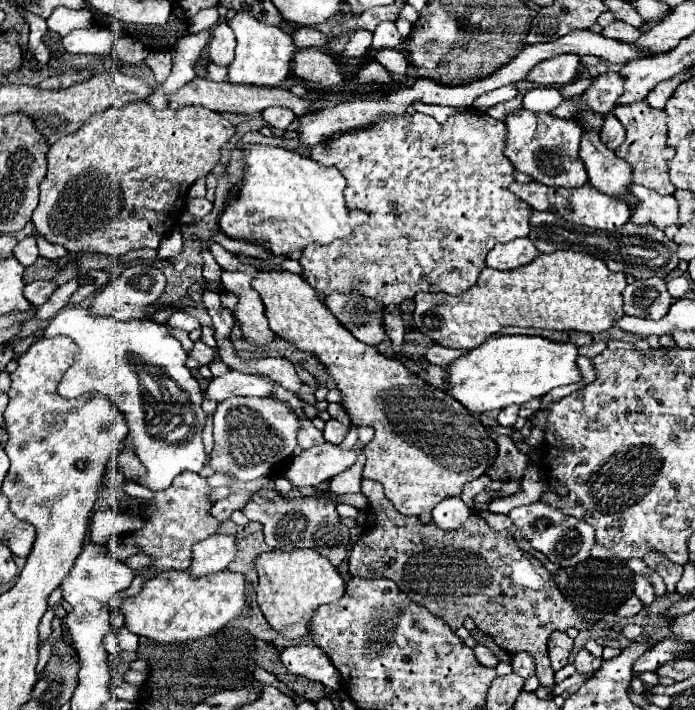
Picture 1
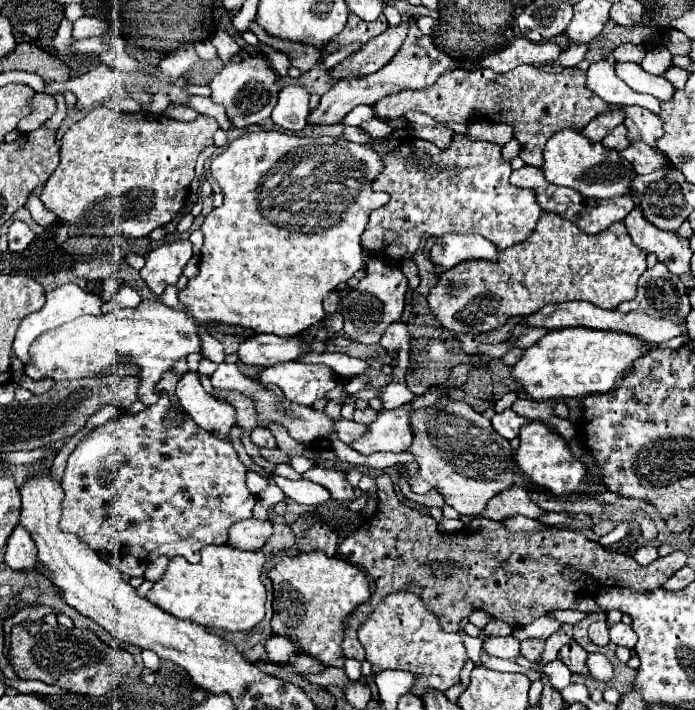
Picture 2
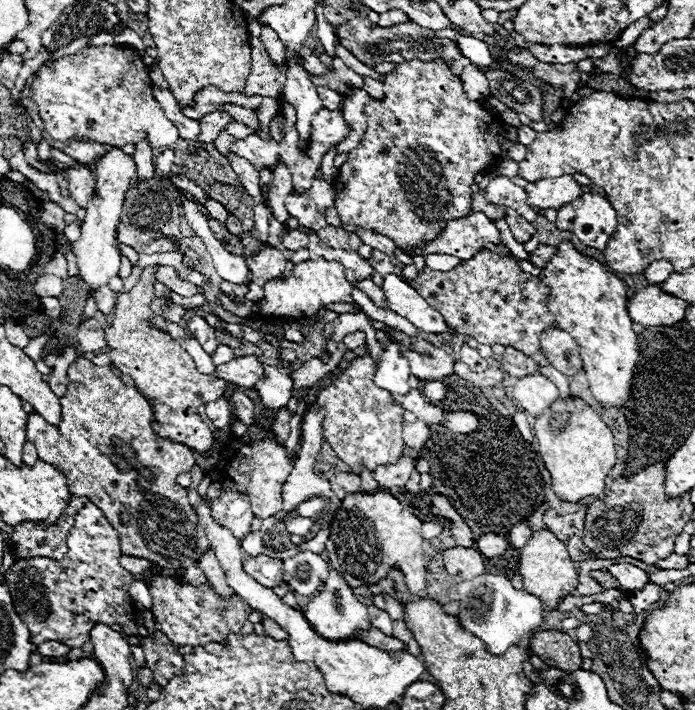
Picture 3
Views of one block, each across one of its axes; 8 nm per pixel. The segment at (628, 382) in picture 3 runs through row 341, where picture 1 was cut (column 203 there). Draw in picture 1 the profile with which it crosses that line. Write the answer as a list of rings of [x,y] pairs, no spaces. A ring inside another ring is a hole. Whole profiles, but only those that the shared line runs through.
[[[164,570],[158,576],[150,578],[144,584],[140,594],[126,598],[122,604],[122,612],[126,618],[124,626],[130,632],[152,638],[158,644],[184,644],[186,640],[200,640],[210,634],[216,634],[230,620],[238,618],[242,614],[244,606],[246,606],[244,574],[240,574],[240,572],[222,570],[222,572],[212,572],[208,576],[202,576],[202,578],[192,578],[192,576],[188,576],[188,570]]]

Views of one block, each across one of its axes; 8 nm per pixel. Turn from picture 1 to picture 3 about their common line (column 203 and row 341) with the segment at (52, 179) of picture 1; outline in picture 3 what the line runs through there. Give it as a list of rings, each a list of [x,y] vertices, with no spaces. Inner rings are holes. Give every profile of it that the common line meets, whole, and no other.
[[[146,266],[138,284],[116,300],[112,322],[108,328],[104,328],[108,354],[112,358],[112,366],[118,368],[122,374],[134,378],[136,388],[144,392],[144,396],[148,396],[152,404],[156,404],[154,432],[160,438],[186,444],[196,452],[206,452],[214,444],[214,436],[212,430],[202,422],[198,406],[222,398],[228,382],[218,378],[214,372],[198,372],[188,352],[168,332],[160,332],[150,326],[150,318],[154,316],[154,312],[150,310],[150,302],[156,298],[154,284],[158,282],[154,278],[154,270],[156,266]]]

